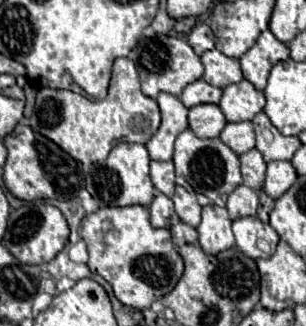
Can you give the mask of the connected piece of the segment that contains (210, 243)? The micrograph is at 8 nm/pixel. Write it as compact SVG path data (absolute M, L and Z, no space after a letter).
M208 205L202 209L202 223L196 227L198 243L204 253L218 255L224 249L234 247L234 233L230 229L232 221L226 207Z

